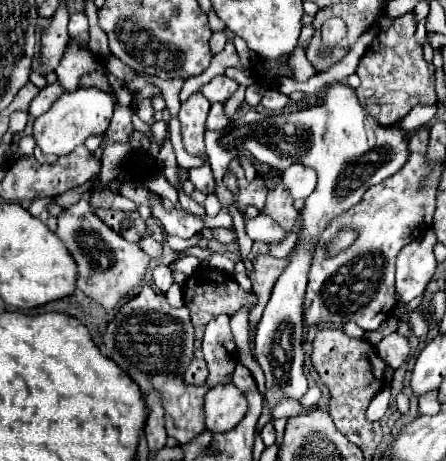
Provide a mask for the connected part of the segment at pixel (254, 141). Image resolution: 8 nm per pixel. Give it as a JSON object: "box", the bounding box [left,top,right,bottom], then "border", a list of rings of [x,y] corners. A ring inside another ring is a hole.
{"box":[204,84,408,412],"border":[[[332,84],[330,88],[326,88],[324,102],[320,106],[294,114],[272,114],[272,116],[250,110],[242,118],[232,120],[226,130],[206,132],[204,136],[208,162],[216,182],[214,194],[222,207],[234,203],[233,194],[223,182],[223,177],[228,168],[226,162],[228,156],[236,156],[238,150],[248,150],[258,162],[274,168],[286,168],[292,162],[300,162],[304,166],[314,168],[318,174],[316,190],[304,200],[304,206],[300,210],[302,228],[298,232],[296,246],[286,256],[288,266],[284,268],[284,272],[280,274],[278,282],[272,288],[270,302],[266,304],[266,310],[262,314],[256,332],[256,360],[266,376],[264,398],[270,412],[284,398],[300,400],[308,392],[308,378],[304,374],[304,350],[300,342],[302,302],[308,272],[312,266],[312,256],[316,252],[322,232],[336,216],[356,206],[370,186],[382,182],[386,176],[392,176],[406,162],[408,132],[396,126],[384,128],[376,124],[374,118],[368,116],[356,100],[358,98],[354,88],[346,84]],[[286,152],[298,152],[298,154],[288,156],[288,160],[292,160],[288,162]]]}

